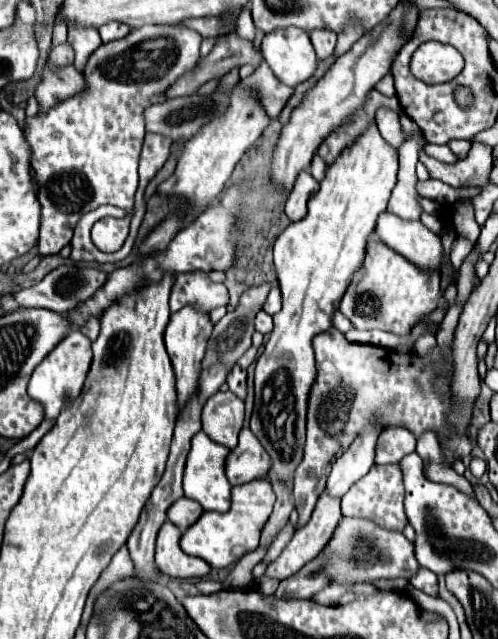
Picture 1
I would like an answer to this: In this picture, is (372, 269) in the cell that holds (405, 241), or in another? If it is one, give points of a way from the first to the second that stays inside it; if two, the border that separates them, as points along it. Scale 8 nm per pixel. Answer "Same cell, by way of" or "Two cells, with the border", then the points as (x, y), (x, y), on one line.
Two cells, with the border (375, 237), (382, 240), (390, 249), (398, 252), (419, 268), (441, 270)

